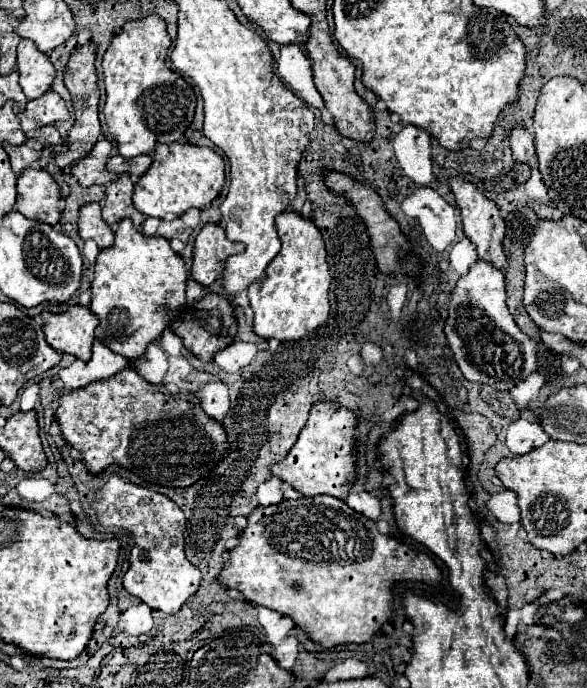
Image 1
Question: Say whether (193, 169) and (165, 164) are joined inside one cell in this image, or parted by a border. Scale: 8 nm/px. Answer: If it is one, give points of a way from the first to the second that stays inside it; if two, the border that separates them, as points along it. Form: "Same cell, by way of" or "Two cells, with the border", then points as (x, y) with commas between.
Same cell, by way of (180, 163)

